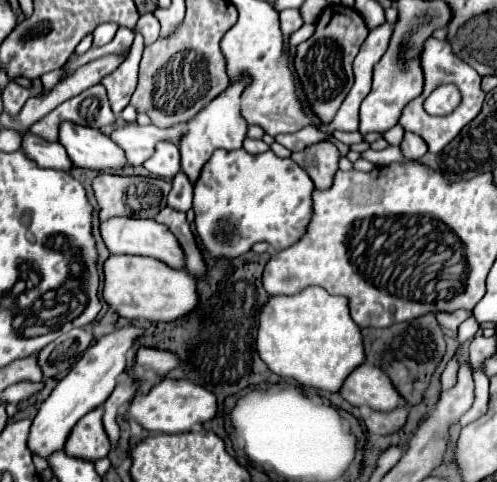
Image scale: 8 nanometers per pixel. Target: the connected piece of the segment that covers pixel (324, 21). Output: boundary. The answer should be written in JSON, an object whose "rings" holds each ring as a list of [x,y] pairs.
{"rings":[[[338,4],[338,6],[326,6],[322,10],[314,34],[298,46],[294,66],[302,82],[302,88],[306,92],[306,98],[312,110],[316,112],[316,116],[322,120],[322,124],[328,124],[334,118],[336,110],[340,108],[346,94],[350,92],[354,84],[352,62],[366,36],[368,36],[368,28],[362,16],[354,8],[346,8]]]}

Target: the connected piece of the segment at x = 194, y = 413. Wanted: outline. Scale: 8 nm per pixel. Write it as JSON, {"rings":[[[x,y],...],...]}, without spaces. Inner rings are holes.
{"rings":[[[162,380],[148,392],[146,396],[136,394],[128,406],[126,418],[138,422],[142,428],[148,428],[150,432],[166,432],[166,434],[182,434],[192,432],[192,426],[204,424],[218,414],[218,402],[212,392],[208,392],[204,386],[194,384],[190,380]]]}

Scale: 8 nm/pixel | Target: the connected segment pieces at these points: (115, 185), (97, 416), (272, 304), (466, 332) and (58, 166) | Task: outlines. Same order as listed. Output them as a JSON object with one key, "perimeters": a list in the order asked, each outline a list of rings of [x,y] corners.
{"perimeters":[[[[102,174],[94,180],[96,200],[100,204],[100,220],[114,216],[128,218],[154,218],[162,206],[166,206],[166,196],[170,192],[170,182],[160,178],[140,178],[140,176],[114,176]]],[[[102,406],[90,410],[78,420],[66,440],[66,452],[86,460],[98,460],[110,450],[108,436],[102,426]]],[[[306,288],[304,292],[298,292],[294,296],[272,296],[260,312],[256,348],[260,352],[260,358],[278,376],[294,378],[304,386],[326,392],[340,392],[348,374],[352,374],[354,368],[366,362],[362,332],[360,326],[356,326],[356,322],[350,316],[348,298],[330,294],[324,288]]],[[[474,317],[466,319],[458,329],[458,341],[462,345],[467,340],[471,340],[477,331],[479,330],[479,325]]],[[[30,132],[24,134],[22,152],[26,152],[28,158],[36,160],[36,164],[42,168],[54,168],[54,170],[64,170],[64,172],[70,172],[74,168],[70,156],[66,154],[66,148],[62,144],[46,142],[44,138],[34,136]]]]}

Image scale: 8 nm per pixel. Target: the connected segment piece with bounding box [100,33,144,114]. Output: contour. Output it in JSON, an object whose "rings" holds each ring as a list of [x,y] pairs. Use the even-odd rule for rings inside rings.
{"rings":[[[136,33],[134,42],[132,42],[132,52],[130,56],[108,76],[102,78],[102,86],[108,92],[110,106],[114,114],[120,114],[124,106],[128,106],[132,92],[136,90],[136,78],[138,78],[138,64],[144,50],[144,39]]]}

